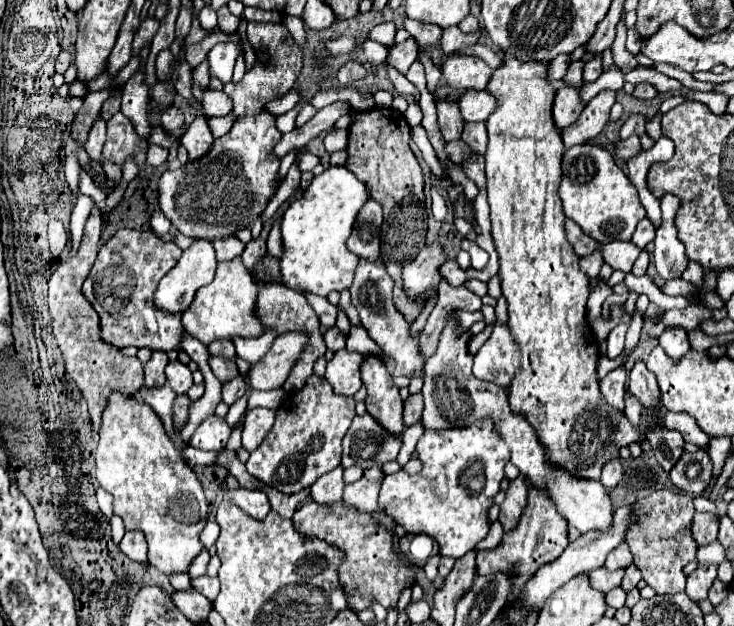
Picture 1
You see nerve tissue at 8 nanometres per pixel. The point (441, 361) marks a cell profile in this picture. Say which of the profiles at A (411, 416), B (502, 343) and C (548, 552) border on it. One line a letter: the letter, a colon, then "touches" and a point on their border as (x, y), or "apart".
A: touches (423, 405)
B: touches (485, 380)
C: touches (552, 501)

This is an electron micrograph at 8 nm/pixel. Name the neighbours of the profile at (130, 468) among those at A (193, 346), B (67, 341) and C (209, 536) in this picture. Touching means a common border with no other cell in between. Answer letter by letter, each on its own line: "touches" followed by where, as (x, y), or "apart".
A: apart
B: touches (105, 405)
C: touches (200, 534)

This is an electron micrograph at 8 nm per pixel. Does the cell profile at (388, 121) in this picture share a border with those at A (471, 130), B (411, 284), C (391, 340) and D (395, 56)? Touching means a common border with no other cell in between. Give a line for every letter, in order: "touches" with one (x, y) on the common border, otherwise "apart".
A: apart
B: touches (401, 276)
C: touches (392, 292)
D: apart

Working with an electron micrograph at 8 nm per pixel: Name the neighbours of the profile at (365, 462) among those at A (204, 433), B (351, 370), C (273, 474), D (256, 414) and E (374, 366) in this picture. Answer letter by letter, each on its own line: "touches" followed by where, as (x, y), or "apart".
A: apart
B: apart
C: touches (343, 437)
D: apart
E: touches (382, 424)

